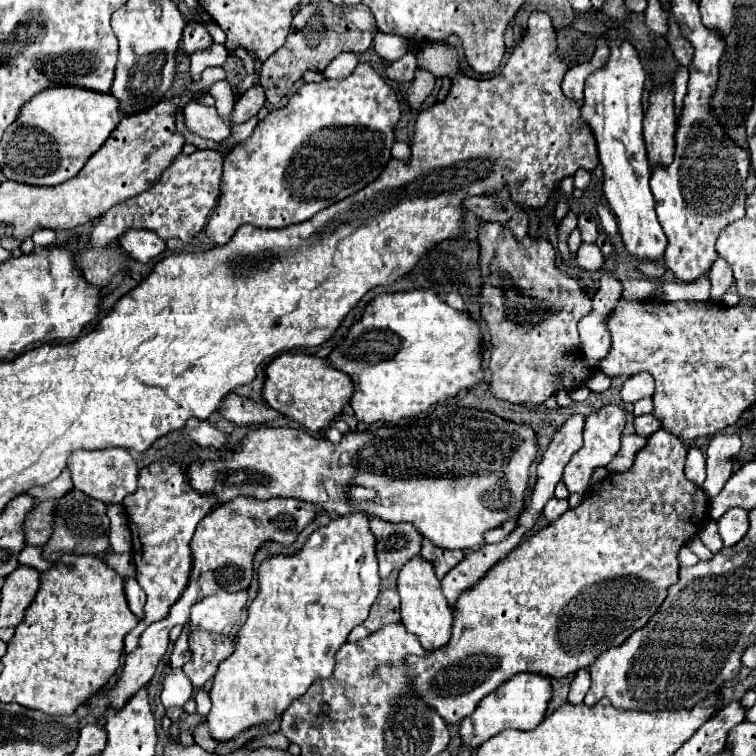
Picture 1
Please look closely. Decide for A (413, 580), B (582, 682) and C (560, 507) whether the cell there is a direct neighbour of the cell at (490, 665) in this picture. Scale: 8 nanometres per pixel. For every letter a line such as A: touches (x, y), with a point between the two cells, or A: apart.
A: touches (451, 632)
B: touches (579, 670)
C: touches (559, 516)

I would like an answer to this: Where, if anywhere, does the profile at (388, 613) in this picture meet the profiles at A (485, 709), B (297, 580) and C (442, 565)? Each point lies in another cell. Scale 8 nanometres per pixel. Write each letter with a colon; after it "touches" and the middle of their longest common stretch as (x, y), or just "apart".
A: apart
B: touches (371, 606)
C: apart

